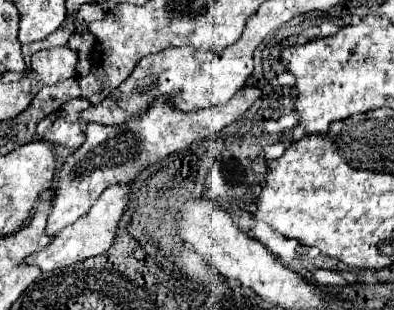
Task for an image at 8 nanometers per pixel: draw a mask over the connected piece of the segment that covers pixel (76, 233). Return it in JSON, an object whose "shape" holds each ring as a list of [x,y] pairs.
{"shape":[[[111,185],[105,191],[105,195],[101,195],[99,201],[89,209],[89,213],[85,213],[75,223],[67,225],[59,235],[53,237],[53,241],[45,249],[41,249],[39,253],[33,253],[27,259],[27,263],[37,265],[43,273],[49,273],[49,271],[63,269],[63,267],[69,267],[69,265],[73,265],[77,261],[83,261],[83,259],[105,253],[115,241],[117,225],[119,225],[119,221],[121,221],[121,217],[125,213],[127,205],[129,205],[129,185]]]}

